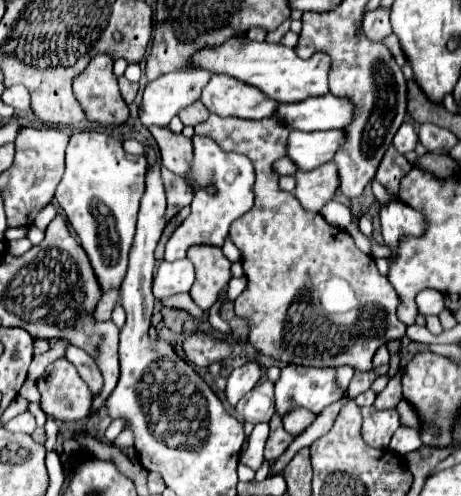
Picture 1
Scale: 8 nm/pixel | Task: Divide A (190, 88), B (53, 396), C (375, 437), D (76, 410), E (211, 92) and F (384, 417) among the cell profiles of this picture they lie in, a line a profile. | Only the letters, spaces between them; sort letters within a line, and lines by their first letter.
A
B D
C F
E

